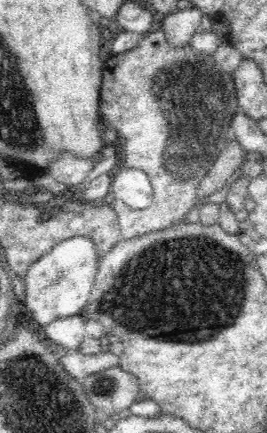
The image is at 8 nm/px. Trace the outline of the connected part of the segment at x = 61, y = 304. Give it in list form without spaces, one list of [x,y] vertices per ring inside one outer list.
[[[79,236],[67,238],[52,247],[46,255],[42,255],[34,265],[28,268],[24,276],[26,281],[26,303],[24,314],[26,318],[33,318],[40,325],[40,329],[48,326],[60,318],[79,315],[87,305],[91,292],[95,286],[95,279],[98,273],[99,256],[94,241],[88,237]]]

